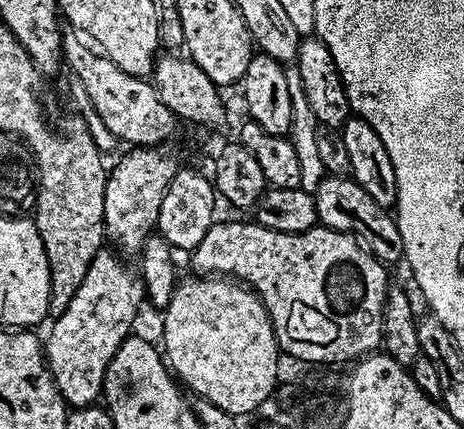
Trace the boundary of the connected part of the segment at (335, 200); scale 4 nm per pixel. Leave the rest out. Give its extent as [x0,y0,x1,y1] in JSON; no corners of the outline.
[313,175,403,263]

